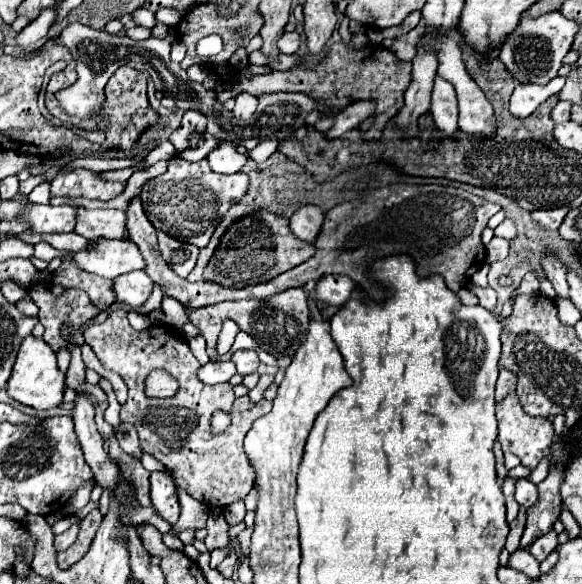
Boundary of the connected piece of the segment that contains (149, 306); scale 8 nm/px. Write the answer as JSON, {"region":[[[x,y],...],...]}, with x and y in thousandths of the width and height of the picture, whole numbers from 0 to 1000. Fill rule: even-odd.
{"region":[[[265,486],[265,503],[251,514],[251,521],[244,524],[244,531],[237,531],[237,534],[241,534],[241,538],[254,538],[254,534],[275,527],[275,517],[278,517],[278,500],[275,500],[271,486]]]}

